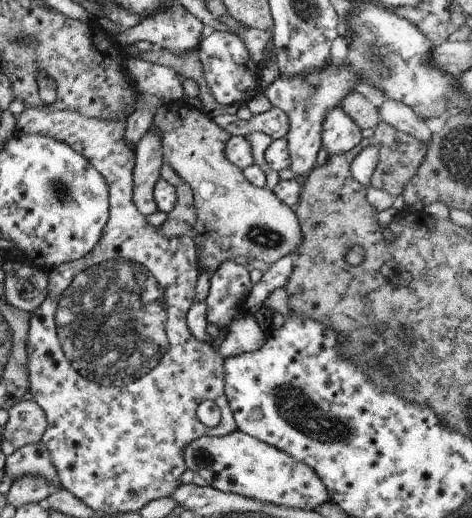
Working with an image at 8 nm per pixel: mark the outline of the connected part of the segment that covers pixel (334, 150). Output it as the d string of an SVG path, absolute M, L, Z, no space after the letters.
M339 105L326 112L321 125L321 145L328 156L350 151L361 139L358 126Z

